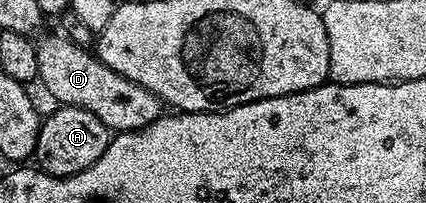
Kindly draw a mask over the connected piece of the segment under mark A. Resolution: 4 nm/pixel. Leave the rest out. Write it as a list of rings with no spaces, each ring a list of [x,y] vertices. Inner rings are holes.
[[[59,105],[51,114],[42,118],[39,137],[36,143],[34,160],[38,168],[52,177],[72,177],[89,168],[105,151],[111,142],[112,134],[107,125],[89,111],[72,105]]]

